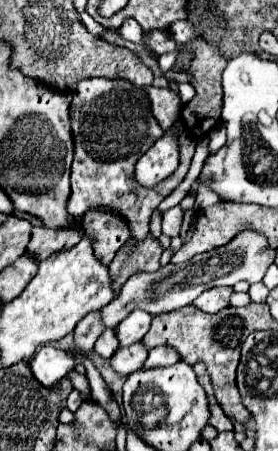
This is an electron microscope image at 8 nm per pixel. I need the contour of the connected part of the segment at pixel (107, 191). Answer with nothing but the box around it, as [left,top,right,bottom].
[67,78,179,240]

